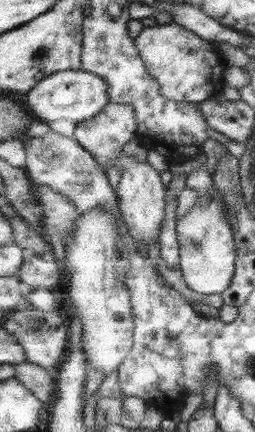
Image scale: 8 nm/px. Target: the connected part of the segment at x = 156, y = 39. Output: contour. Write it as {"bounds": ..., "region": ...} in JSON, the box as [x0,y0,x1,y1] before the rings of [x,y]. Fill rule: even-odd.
{"bounds":[137,22,229,103],"region":[[[177,22],[145,27],[137,37],[137,42],[147,68],[159,79],[162,93],[170,99],[177,102],[202,103],[216,97],[223,90],[223,74],[229,66],[216,42],[205,40]]]}

